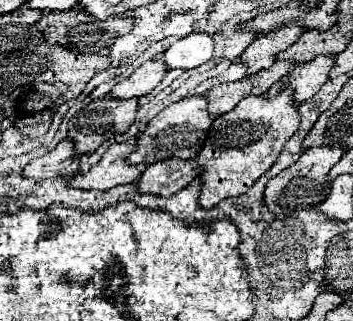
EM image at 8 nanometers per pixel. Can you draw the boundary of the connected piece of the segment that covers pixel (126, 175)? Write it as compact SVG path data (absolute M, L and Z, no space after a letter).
M112 144L100 162L90 166L86 172L76 172L68 186L82 190L110 190L118 184L132 184L142 174L144 166L126 164L126 156L134 150L134 144Z

